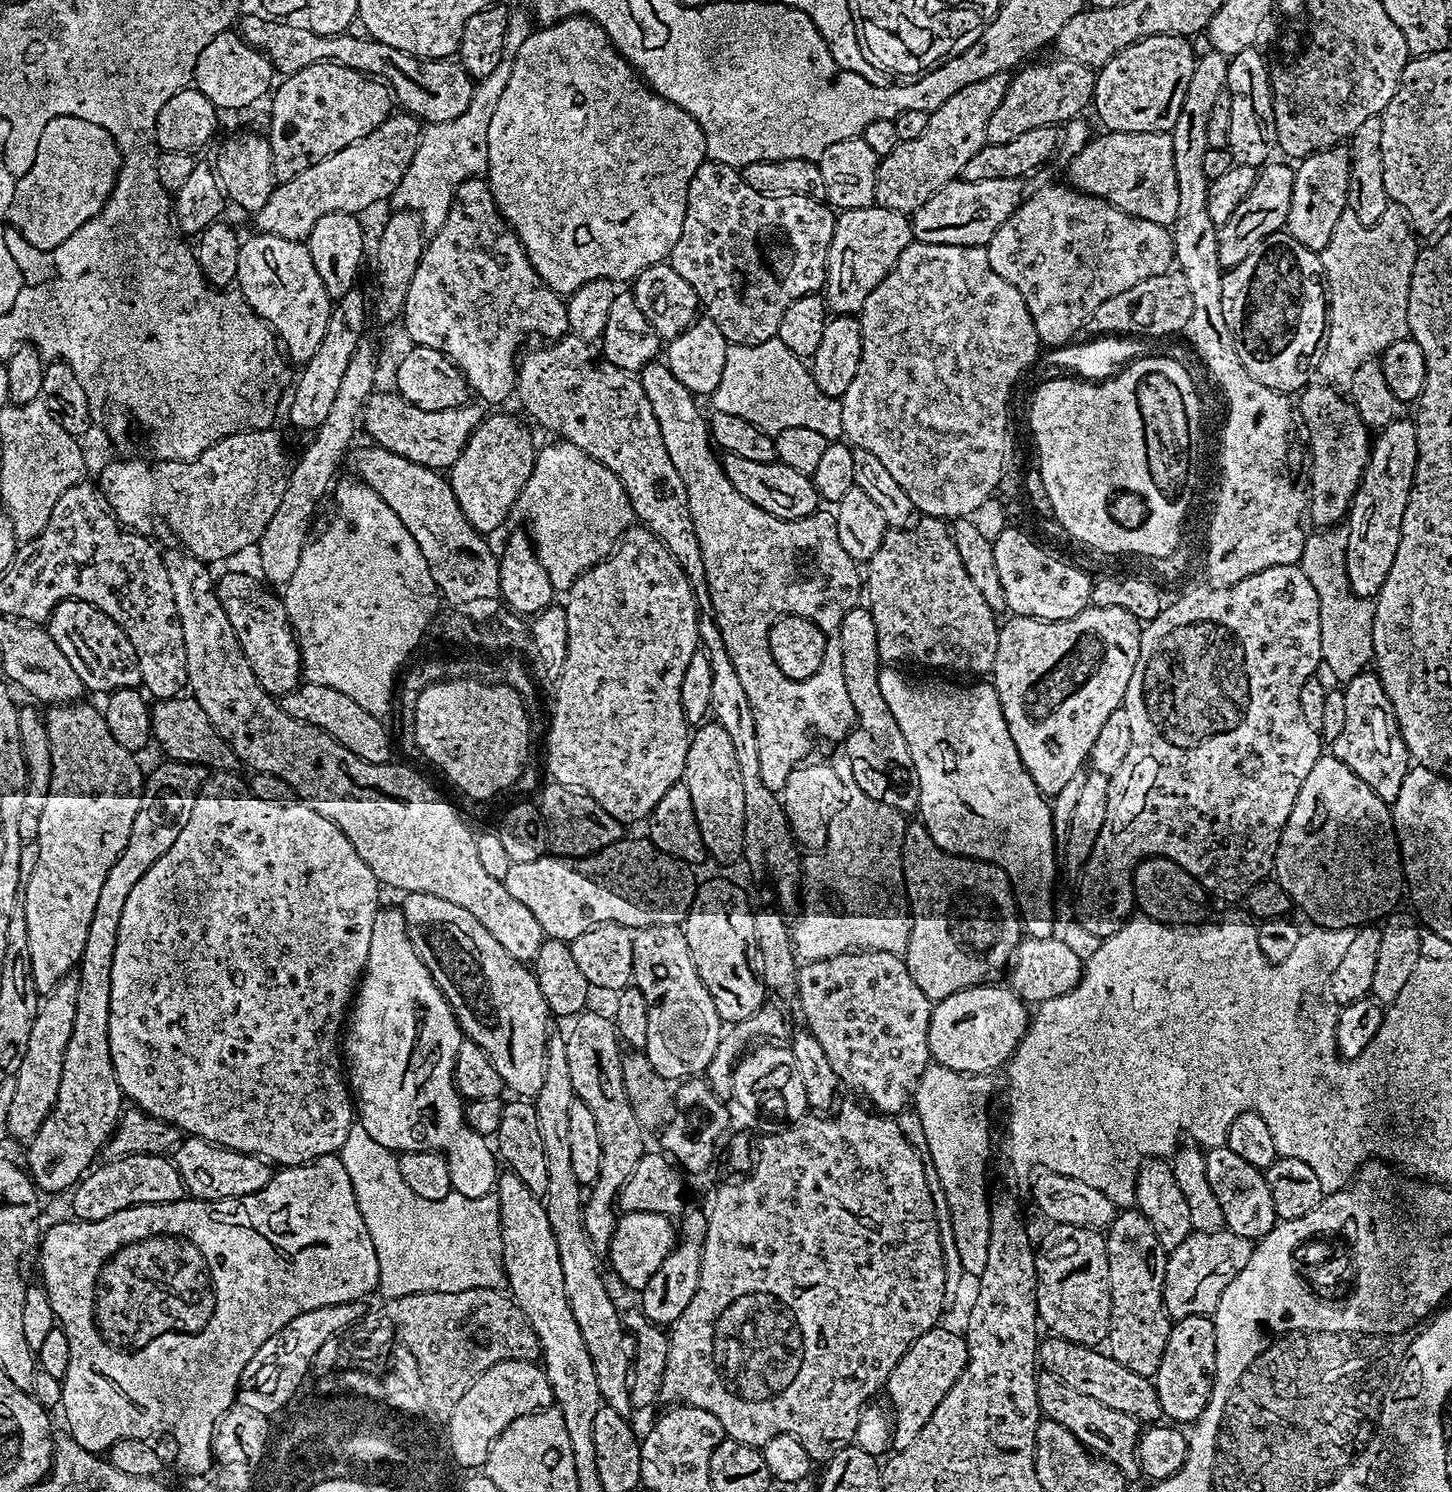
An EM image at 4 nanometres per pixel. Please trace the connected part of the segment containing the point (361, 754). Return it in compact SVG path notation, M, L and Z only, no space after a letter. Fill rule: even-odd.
M301 682L294 690L279 697L278 703L281 710L290 714L290 718L320 728L330 738L346 746L350 754L358 754L358 758L366 762L386 764L393 759L394 736L392 740L387 726L384 725L385 721L379 716L370 714L370 710L362 710L362 706L354 702L354 698L342 694L342 690L334 690L334 686Z

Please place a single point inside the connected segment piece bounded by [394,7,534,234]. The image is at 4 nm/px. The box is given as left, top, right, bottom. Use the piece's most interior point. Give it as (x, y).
(449, 153)

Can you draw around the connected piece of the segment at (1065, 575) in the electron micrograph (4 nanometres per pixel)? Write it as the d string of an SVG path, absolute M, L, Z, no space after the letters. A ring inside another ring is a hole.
M1009 526L992 541L994 562L1002 577L1008 612L1013 616L1029 616L1035 620L1065 620L1074 618L1089 607L1093 577L1080 568L1051 556L1040 544L1035 544L1020 528Z

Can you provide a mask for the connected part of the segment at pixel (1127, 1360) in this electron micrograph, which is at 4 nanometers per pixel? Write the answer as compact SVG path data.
M1139 1210L1117 1211L1113 1222L1106 1229L1108 1257L1110 1258L1110 1326L1106 1351L1113 1356L1126 1370L1134 1370L1134 1374L1155 1377L1158 1366L1162 1362L1162 1354L1166 1350L1166 1342L1170 1338L1173 1321L1164 1309L1164 1279L1166 1278L1166 1262L1168 1253L1162 1242L1158 1242L1158 1234L1154 1234L1154 1226L1150 1226L1150 1218Z

